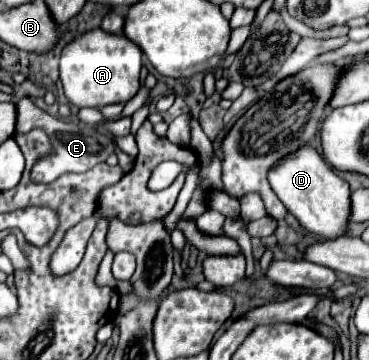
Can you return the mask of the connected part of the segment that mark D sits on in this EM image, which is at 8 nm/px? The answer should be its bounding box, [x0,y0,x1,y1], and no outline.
[267,145,351,239]

